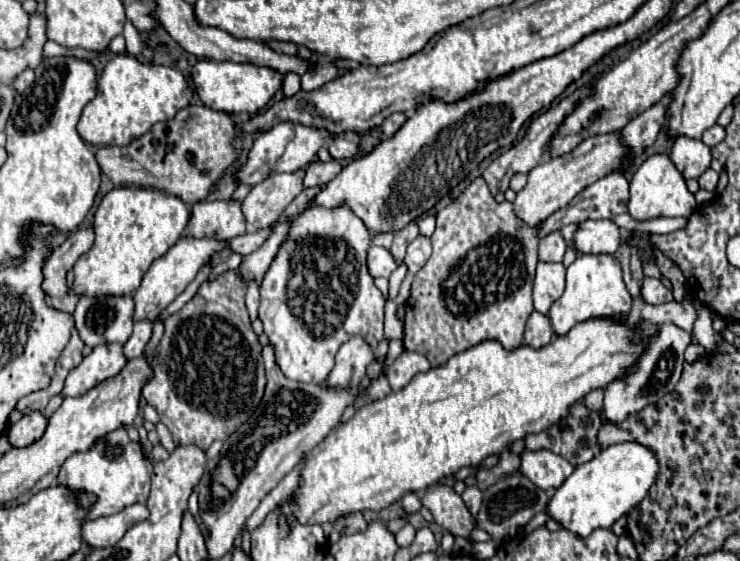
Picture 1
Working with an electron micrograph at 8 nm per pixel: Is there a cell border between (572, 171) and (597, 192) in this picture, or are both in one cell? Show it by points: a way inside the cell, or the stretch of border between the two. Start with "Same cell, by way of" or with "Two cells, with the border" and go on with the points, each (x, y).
Two cells, with the border (536, 228), (544, 219), (553, 215), (558, 209), (566, 207), (586, 187), (616, 171)

